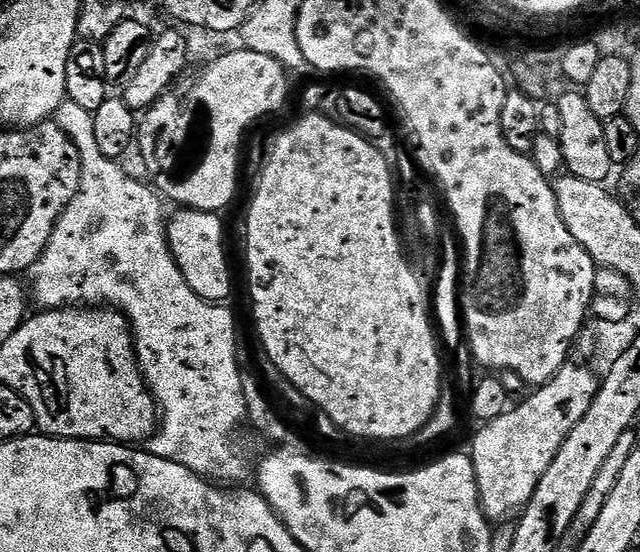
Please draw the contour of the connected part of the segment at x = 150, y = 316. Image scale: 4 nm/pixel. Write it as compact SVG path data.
M68 98L59 106L55 122L63 130L63 134L67 134L67 138L71 138L75 142L75 150L79 150L79 162L81 163L81 181L79 182L79 190L75 194L75 198L67 206L67 210L63 210L63 214L57 219L55 230L51 234L51 238L47 242L47 246L43 250L43 254L33 264L31 269L31 277L33 276L33 292L31 288L31 296L37 299L37 308L48 310L50 308L67 308L70 306L108 306L116 308L118 312L122 312L129 319L129 327L133 330L133 339L137 350L137 365L141 368L141 373L145 375L145 384L152 392L154 400L157 402L159 412L159 427L147 441L147 451L155 454L159 458L167 458L171 462L179 462L179 466L187 466L187 470L191 470L196 476L204 476L213 482L224 482L229 486L237 486L245 479L250 479L251 464L249 468L249 460L245 457L245 448L241 445L241 436L237 432L233 432L242 423L246 423L246 407L244 400L243 388L243 370L237 365L237 320L233 317L233 312L221 302L210 302L199 298L199 294L195 294L195 290L191 290L191 286L187 286L187 278L183 278L183 274L179 270L179 266L175 262L175 258L169 249L169 233L167 231L167 212L165 216L166 205L163 203L162 197L148 183L145 184L141 180L136 180L133 176L128 176L120 167L118 161L107 158L107 154L99 151L98 144L95 143L95 122L93 121L93 113L83 110L83 106L78 106L76 102L71 102Z

